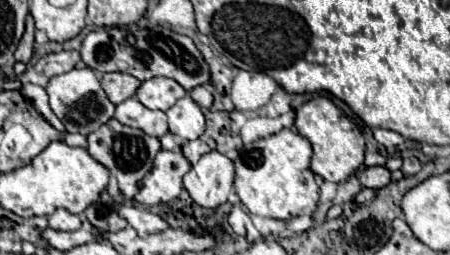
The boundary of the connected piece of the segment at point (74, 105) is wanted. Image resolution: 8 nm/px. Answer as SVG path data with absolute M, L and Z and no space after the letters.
M83 68L83 70L71 70L65 74L59 74L55 78L51 78L51 82L45 86L47 94L49 94L49 106L55 112L55 116L65 124L65 128L69 132L79 132L89 136L91 132L95 132L95 128L107 124L113 114L115 114L115 104L107 98L107 94L103 92L101 80L95 76L95 72L91 68Z

